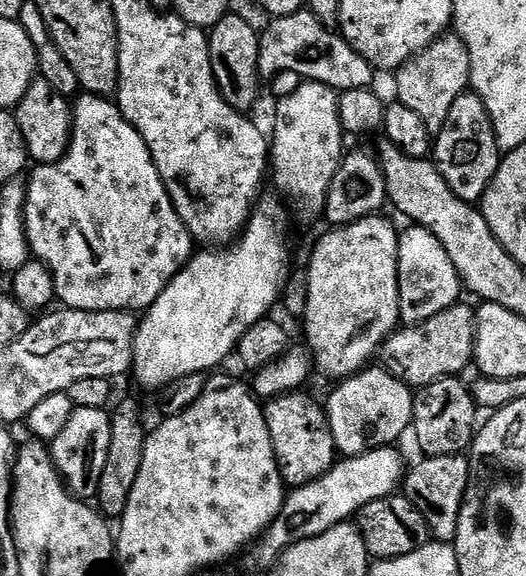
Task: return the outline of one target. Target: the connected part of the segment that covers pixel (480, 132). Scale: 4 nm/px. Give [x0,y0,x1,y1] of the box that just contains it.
[435,93,503,204]

